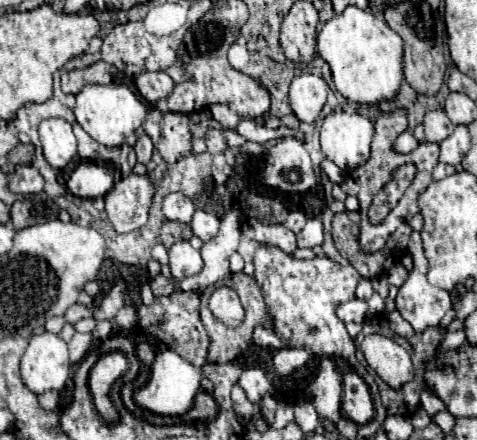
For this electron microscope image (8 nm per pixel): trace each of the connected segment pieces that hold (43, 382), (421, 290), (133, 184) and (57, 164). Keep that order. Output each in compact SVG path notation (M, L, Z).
M52 332L34 334L26 352L22 354L20 372L24 384L34 394L62 390L70 378L68 344Z
M412 232L410 234L410 244L408 244L408 252L412 254L414 260L414 270L410 272L408 280L398 288L398 296L396 296L396 308L398 312L412 324L412 328L416 332L422 332L430 326L438 326L440 320L444 318L446 310L450 308L450 292L446 292L444 288L438 288L434 284L428 282L428 258L424 254L424 246L422 246L422 236L420 232Z
M130 174L112 186L104 196L106 220L112 230L126 234L142 228L148 222L148 208L152 204L152 182L148 176Z
M42 120L38 132L44 158L52 168L64 168L76 156L76 138L72 134L72 126L66 120Z

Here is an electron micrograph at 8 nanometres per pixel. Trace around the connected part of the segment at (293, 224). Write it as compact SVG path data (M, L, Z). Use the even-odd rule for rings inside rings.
M301 209L290 211L286 222L284 222L284 226L296 234L304 228L304 224L306 224L306 214Z

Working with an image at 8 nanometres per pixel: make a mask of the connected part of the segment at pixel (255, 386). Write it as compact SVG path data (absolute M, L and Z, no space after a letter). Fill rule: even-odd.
M242 370L238 384L244 388L248 400L254 404L260 402L260 398L270 392L270 382L266 374L262 374L262 370Z

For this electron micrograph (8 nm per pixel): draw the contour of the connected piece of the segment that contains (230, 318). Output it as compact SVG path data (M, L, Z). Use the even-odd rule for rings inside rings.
M230 288L214 290L214 294L210 296L210 310L226 326L238 326L244 320L244 310L240 306L240 300L236 298L236 292L232 292Z

